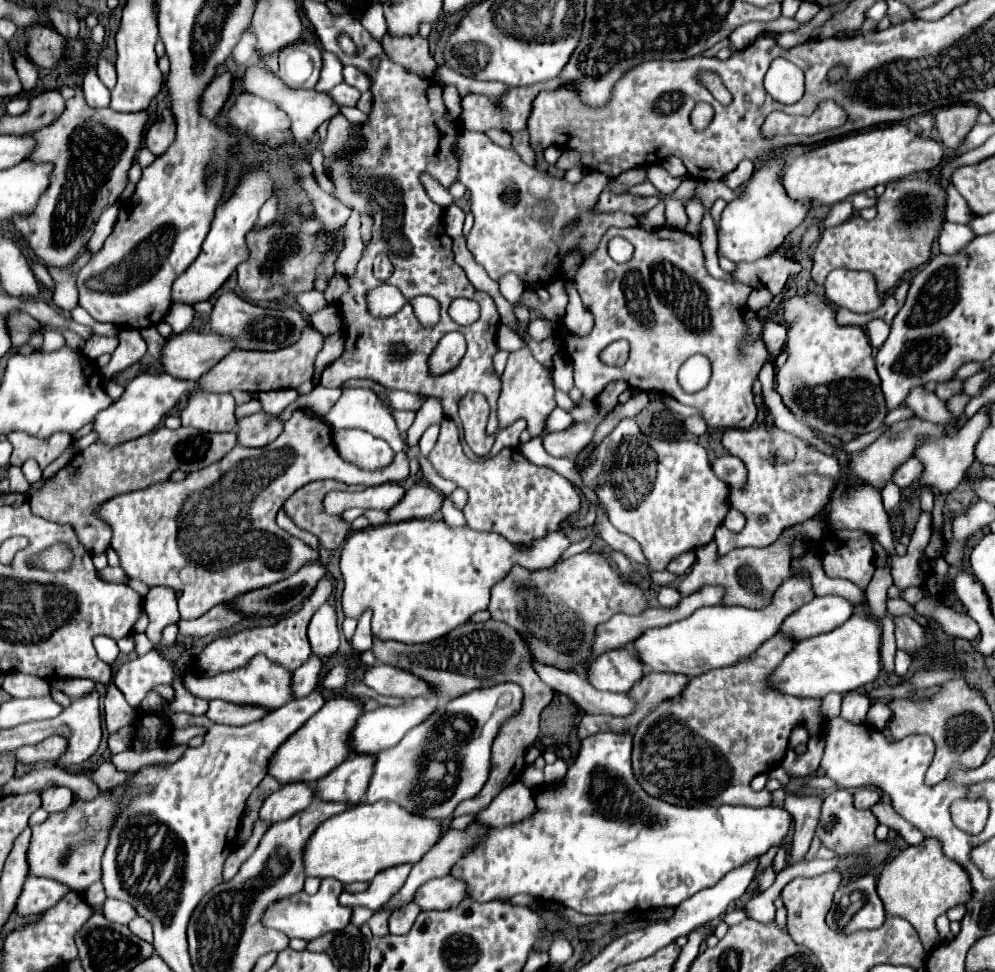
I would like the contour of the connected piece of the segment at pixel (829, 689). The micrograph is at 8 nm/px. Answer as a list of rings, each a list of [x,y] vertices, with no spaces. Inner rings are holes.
[[[852,615],[834,631],[800,641],[772,673],[770,683],[794,697],[824,697],[828,693],[848,693],[864,687],[880,675],[882,625],[870,615]]]

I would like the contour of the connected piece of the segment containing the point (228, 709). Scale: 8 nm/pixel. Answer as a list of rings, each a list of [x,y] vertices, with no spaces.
[[[214,699],[210,701],[210,709],[206,713],[206,717],[212,723],[224,723],[224,725],[248,725],[256,719],[262,719],[268,711],[264,711],[264,707],[256,707],[256,705],[234,705],[234,703],[226,703],[222,699]]]

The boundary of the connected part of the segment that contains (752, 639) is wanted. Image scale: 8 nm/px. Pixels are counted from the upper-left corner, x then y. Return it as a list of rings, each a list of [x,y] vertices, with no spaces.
[[[806,571],[800,575],[792,575],[784,581],[768,607],[764,609],[748,609],[738,605],[714,605],[714,607],[700,607],[688,619],[676,621],[666,627],[648,629],[640,639],[632,643],[634,651],[642,659],[642,663],[652,671],[662,673],[684,673],[688,677],[696,677],[708,673],[716,667],[736,665],[740,659],[750,657],[768,637],[778,633],[784,617],[812,601],[814,591]]]

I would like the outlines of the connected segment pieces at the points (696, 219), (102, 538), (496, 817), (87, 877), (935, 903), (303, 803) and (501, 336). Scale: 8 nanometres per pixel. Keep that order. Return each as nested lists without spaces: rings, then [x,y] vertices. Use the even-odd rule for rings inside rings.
[[[690,201],[688,207],[686,207],[686,215],[688,215],[688,225],[684,231],[688,231],[692,237],[700,235],[700,223],[702,223],[702,217],[704,217],[704,207],[700,205],[700,201]]]
[[[158,427],[148,435],[142,435],[116,447],[94,443],[78,451],[76,457],[54,479],[48,479],[38,493],[30,495],[28,503],[34,515],[44,517],[48,521],[56,521],[60,525],[72,525],[90,553],[104,553],[112,537],[110,527],[96,517],[96,511],[104,501],[108,501],[114,495],[146,489],[148,485],[166,481],[174,469],[192,473],[190,469],[192,461],[216,463],[228,451],[234,449],[236,442],[236,431],[204,433],[192,427],[180,427],[176,431]],[[194,453],[198,457],[192,457]]]
[[[520,781],[512,783],[504,793],[500,793],[492,805],[478,813],[478,823],[490,827],[508,827],[516,821],[524,821],[536,813],[534,793]]]
[[[102,763],[94,773],[92,779],[100,787],[102,795],[92,801],[74,799],[72,807],[62,813],[52,813],[44,823],[32,825],[32,841],[28,849],[28,861],[30,861],[30,873],[38,877],[52,877],[56,881],[66,883],[74,891],[88,889],[94,881],[98,881],[100,859],[108,843],[108,831],[112,827],[112,821],[122,809],[122,801],[118,797],[108,795],[116,785],[126,783],[132,777],[132,773],[118,771],[112,763]]]
[[[926,839],[922,845],[906,847],[896,857],[892,857],[878,877],[876,891],[884,903],[886,915],[910,921],[914,929],[920,933],[926,951],[932,951],[936,945],[942,943],[934,923],[936,917],[944,915],[948,909],[960,903],[968,903],[972,895],[968,873],[956,861],[944,857],[942,847],[936,839]]]
[[[286,783],[274,791],[262,805],[260,817],[272,823],[284,821],[306,809],[314,801],[314,787],[308,783]]]
[[[500,325],[498,335],[496,335],[496,343],[498,343],[500,349],[504,349],[504,351],[516,351],[516,349],[522,347],[522,339],[518,337],[518,333],[512,331],[512,329],[506,327],[506,325]]]

